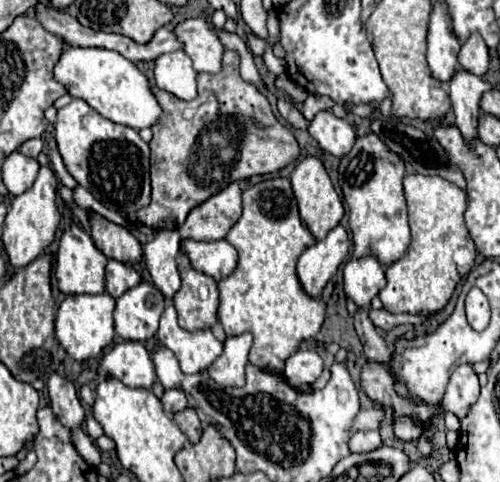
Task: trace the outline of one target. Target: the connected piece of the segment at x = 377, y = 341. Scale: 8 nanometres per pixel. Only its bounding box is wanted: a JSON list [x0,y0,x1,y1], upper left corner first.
[353,309,391,365]

